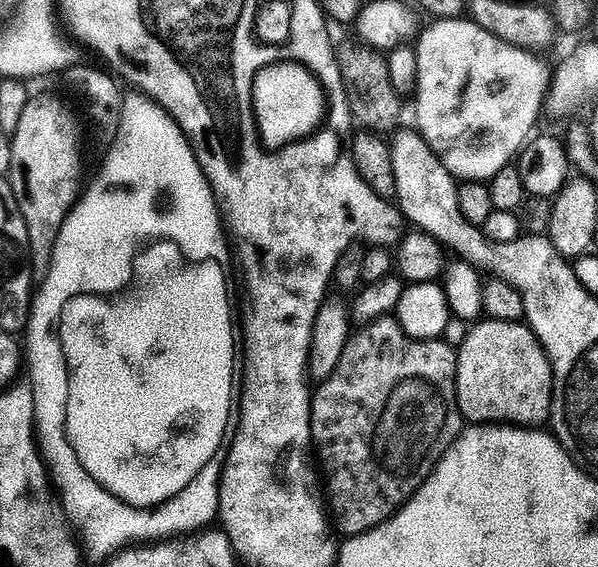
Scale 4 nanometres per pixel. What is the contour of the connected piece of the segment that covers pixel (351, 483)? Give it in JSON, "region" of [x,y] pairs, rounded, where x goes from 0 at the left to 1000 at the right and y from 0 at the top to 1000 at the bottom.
{"region":[[[632,563],[637,575],[629,575],[619,568],[602,586],[585,598],[579,607],[572,631],[565,638],[555,661],[545,665],[537,683],[528,683],[522,697],[523,713],[523,755],[522,778],[537,792],[537,815],[543,820],[543,836],[550,841],[550,864],[547,857],[547,878],[554,891],[554,910],[560,919],[560,928],[577,940],[577,945],[595,945],[599,942],[615,942],[619,935],[634,931],[644,921],[652,921],[659,910],[669,903],[671,894],[677,892],[704,862],[704,855],[719,843],[737,815],[741,795],[758,785],[768,764],[764,744],[768,725],[764,721],[764,626],[766,619],[758,617],[744,605],[744,600],[712,600],[697,601],[679,589],[666,563],[656,568],[642,568]]]}

